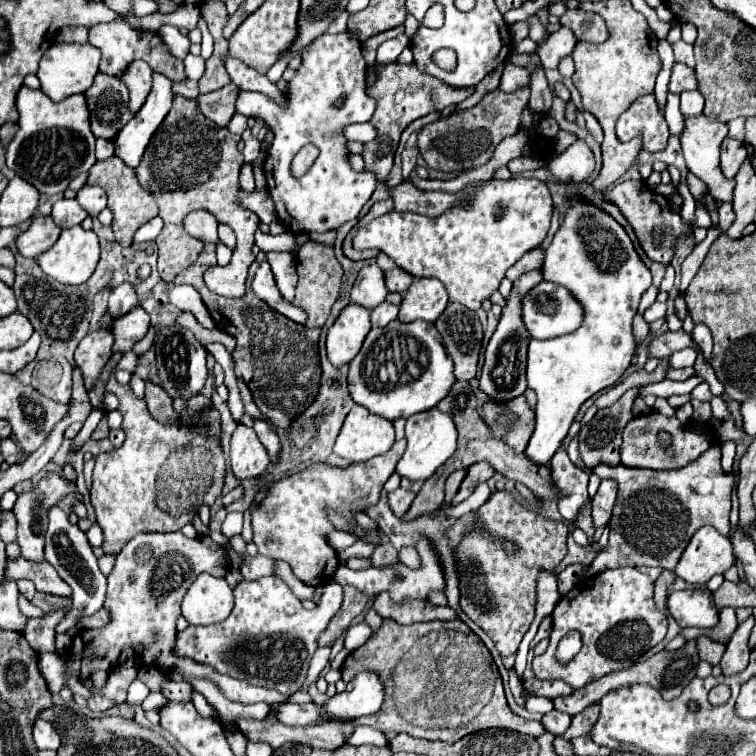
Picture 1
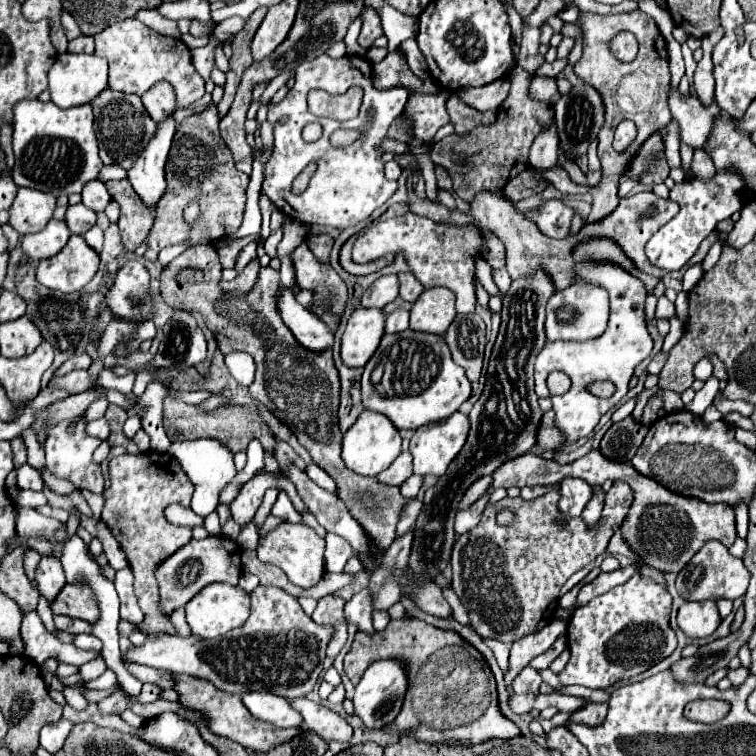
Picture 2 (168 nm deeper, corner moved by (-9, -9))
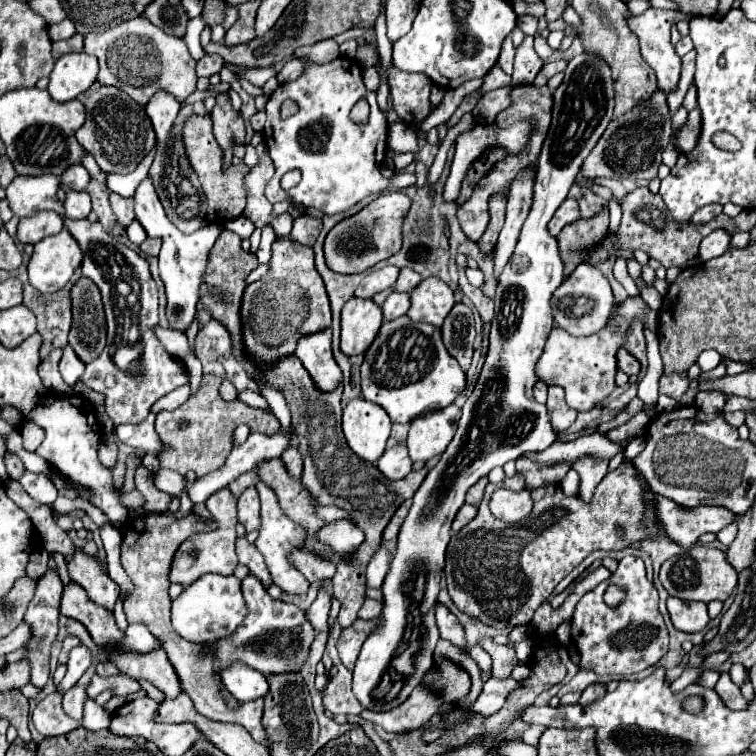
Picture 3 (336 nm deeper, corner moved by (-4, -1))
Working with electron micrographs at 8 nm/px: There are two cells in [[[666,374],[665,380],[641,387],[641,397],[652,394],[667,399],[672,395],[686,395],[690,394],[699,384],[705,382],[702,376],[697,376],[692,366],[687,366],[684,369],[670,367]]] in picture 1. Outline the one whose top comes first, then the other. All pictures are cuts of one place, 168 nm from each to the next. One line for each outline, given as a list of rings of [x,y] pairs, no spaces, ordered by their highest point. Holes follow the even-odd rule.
[[[687,366],[686,368],[668,368],[667,369],[667,378],[669,380],[674,380],[675,382],[683,382],[684,380],[687,380],[688,378],[690,378],[691,376],[694,376],[695,370],[694,368],[691,366]]]
[[[691,376],[683,382],[675,382],[674,380],[665,379],[658,383],[652,383],[641,387],[641,397],[652,394],[653,396],[661,396],[662,398],[669,398],[672,395],[686,395],[690,394],[694,388],[699,384],[705,382],[702,376]]]

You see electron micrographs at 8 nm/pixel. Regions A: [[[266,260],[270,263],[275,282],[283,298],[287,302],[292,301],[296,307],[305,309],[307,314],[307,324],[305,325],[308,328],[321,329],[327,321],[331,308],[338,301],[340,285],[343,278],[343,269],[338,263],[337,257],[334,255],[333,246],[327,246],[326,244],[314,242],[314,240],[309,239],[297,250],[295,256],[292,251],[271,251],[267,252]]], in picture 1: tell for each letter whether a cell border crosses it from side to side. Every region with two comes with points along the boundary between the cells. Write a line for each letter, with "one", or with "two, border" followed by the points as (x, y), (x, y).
A: two, border (294, 256), (296, 284), (292, 300)

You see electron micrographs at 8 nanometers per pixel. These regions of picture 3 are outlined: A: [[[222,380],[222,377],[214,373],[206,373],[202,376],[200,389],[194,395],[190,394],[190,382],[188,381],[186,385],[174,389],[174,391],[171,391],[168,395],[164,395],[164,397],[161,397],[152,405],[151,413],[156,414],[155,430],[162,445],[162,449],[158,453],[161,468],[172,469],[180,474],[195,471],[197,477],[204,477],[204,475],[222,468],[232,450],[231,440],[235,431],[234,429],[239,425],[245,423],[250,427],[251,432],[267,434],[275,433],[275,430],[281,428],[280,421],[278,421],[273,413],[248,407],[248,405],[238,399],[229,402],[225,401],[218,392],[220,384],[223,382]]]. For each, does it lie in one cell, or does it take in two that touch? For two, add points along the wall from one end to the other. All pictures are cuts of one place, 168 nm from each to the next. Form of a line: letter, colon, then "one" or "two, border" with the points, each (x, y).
A: two, border (191, 395), (177, 408), (170, 411), (163, 409), (156, 414)

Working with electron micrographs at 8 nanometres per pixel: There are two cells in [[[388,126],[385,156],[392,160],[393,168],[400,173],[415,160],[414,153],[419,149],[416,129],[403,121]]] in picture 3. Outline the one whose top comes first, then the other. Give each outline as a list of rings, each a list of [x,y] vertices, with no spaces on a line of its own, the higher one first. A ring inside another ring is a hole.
[[[403,121],[389,124],[387,128],[387,148],[396,153],[417,153],[418,141],[416,129]]]
[[[386,148],[385,156],[392,160],[393,168],[397,170],[397,173],[402,172],[402,169],[406,169],[415,160],[414,153],[396,153],[389,148]]]

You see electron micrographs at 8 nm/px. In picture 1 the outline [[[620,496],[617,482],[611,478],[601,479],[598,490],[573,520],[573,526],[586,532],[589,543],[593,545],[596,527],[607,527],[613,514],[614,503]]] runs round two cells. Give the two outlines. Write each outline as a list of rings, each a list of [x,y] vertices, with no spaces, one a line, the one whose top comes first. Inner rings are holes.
[[[611,478],[601,479],[598,490],[591,497],[591,515],[595,527],[607,527],[613,514],[614,503],[620,496],[617,482]]]
[[[589,499],[585,507],[583,507],[581,511],[579,511],[577,517],[573,520],[573,524],[575,528],[580,528],[580,530],[586,532],[589,543],[593,545],[594,532],[596,532],[596,527],[593,523],[593,518],[591,515],[591,499]]]

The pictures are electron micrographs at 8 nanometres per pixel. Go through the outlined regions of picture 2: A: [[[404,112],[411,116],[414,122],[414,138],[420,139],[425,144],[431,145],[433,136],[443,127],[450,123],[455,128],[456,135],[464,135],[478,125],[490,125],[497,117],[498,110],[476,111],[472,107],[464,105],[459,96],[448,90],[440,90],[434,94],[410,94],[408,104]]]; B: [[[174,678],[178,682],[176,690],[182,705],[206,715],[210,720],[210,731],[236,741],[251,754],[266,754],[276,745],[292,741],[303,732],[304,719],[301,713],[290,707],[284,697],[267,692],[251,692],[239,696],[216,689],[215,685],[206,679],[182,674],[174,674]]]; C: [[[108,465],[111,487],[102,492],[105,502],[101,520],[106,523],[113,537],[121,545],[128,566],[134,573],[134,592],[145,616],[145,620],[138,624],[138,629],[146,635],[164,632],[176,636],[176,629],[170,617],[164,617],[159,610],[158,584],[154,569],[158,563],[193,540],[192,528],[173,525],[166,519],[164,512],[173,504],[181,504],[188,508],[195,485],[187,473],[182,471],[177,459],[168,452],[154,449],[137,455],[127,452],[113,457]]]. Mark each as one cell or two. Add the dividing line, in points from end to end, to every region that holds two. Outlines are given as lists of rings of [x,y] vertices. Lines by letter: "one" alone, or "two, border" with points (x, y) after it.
A: two, border (452, 93), (446, 101), (446, 110), (450, 121)
B: two, border (242, 696), (242, 704), (256, 718), (265, 720), (276, 727), (302, 728)
C: one

